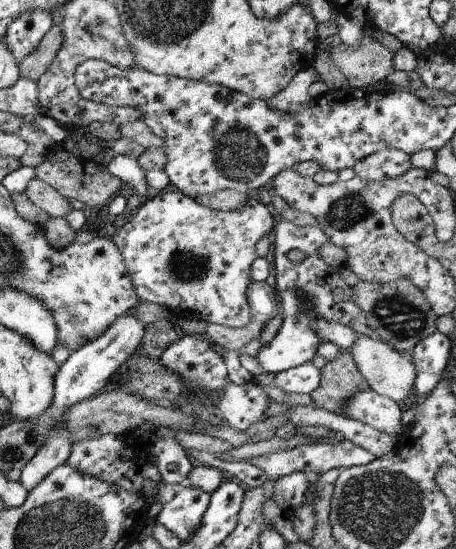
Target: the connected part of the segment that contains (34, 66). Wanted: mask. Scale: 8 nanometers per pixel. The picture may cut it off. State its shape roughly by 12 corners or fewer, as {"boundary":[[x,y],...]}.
{"boundary":[[59,22],[19,61],[20,75],[38,81],[62,48]]}

